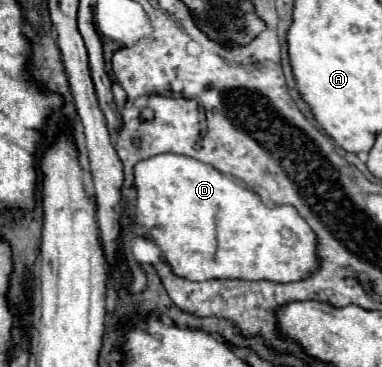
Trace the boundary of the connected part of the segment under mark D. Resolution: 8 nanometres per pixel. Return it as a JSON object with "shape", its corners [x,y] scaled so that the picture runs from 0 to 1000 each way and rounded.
{"shape":[[[427,417],[427,422],[411,422],[411,428],[395,428],[385,439],[364,439],[359,444],[359,455],[353,455],[353,515],[359,515],[353,613],[374,619],[385,646],[416,668],[416,678],[427,684],[427,695],[432,695],[437,717],[448,722],[453,744],[469,749],[469,755],[490,755],[490,760],[505,760],[505,766],[537,766],[537,760],[647,760],[647,766],[678,766],[678,760],[699,760],[699,766],[725,766],[725,771],[762,771],[762,766],[804,760],[814,744],[825,744],[835,733],[830,640],[804,613],[804,602],[777,580],[777,569],[767,569],[767,559],[715,559],[715,564],[704,564],[704,559],[694,559],[683,548],[683,537],[673,526],[662,526],[647,510],[626,504],[605,482],[589,482],[584,471],[568,471],[568,460],[558,460],[552,450],[537,450],[537,444],[516,439],[516,433],[495,433],[495,428],[479,428],[479,422]]]}

